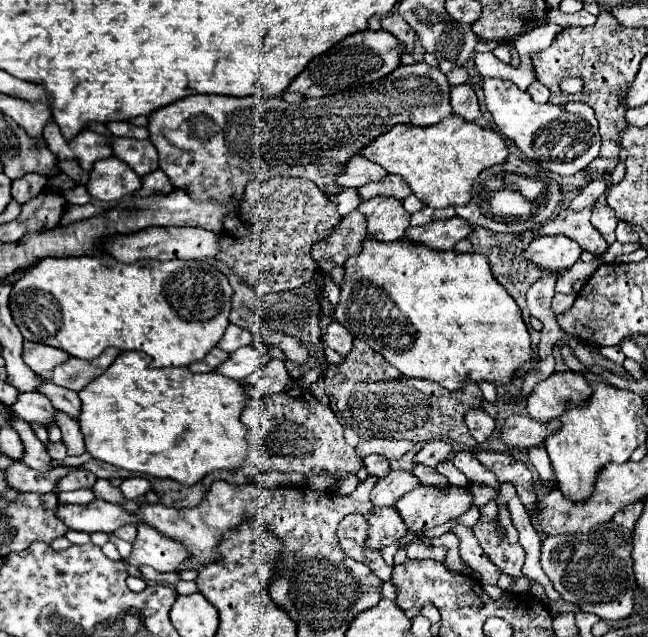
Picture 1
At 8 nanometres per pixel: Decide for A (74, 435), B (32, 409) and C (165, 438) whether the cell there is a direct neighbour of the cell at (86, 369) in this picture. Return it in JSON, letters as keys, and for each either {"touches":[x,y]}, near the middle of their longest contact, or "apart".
{"A":"apart","B":"apart","C":{"touches":[99,375]}}

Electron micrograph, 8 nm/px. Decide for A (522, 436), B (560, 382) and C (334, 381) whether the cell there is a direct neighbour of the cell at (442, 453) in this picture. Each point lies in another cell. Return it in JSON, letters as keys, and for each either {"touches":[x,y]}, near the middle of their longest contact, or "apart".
{"A":"apart","B":"apart","C":{"touches":[438,439]}}

